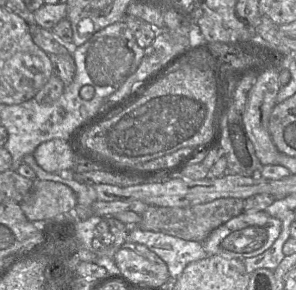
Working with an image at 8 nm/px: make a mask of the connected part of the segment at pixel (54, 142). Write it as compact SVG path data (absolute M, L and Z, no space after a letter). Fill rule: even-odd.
M52 139L41 143L33 152L37 164L50 173L72 173L75 157L66 140Z

